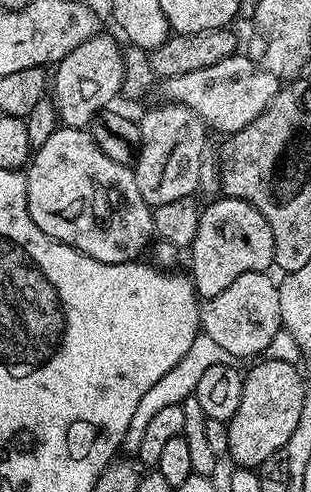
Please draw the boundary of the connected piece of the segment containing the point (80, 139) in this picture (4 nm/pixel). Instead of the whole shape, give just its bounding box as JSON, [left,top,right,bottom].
[25,127,155,265]

